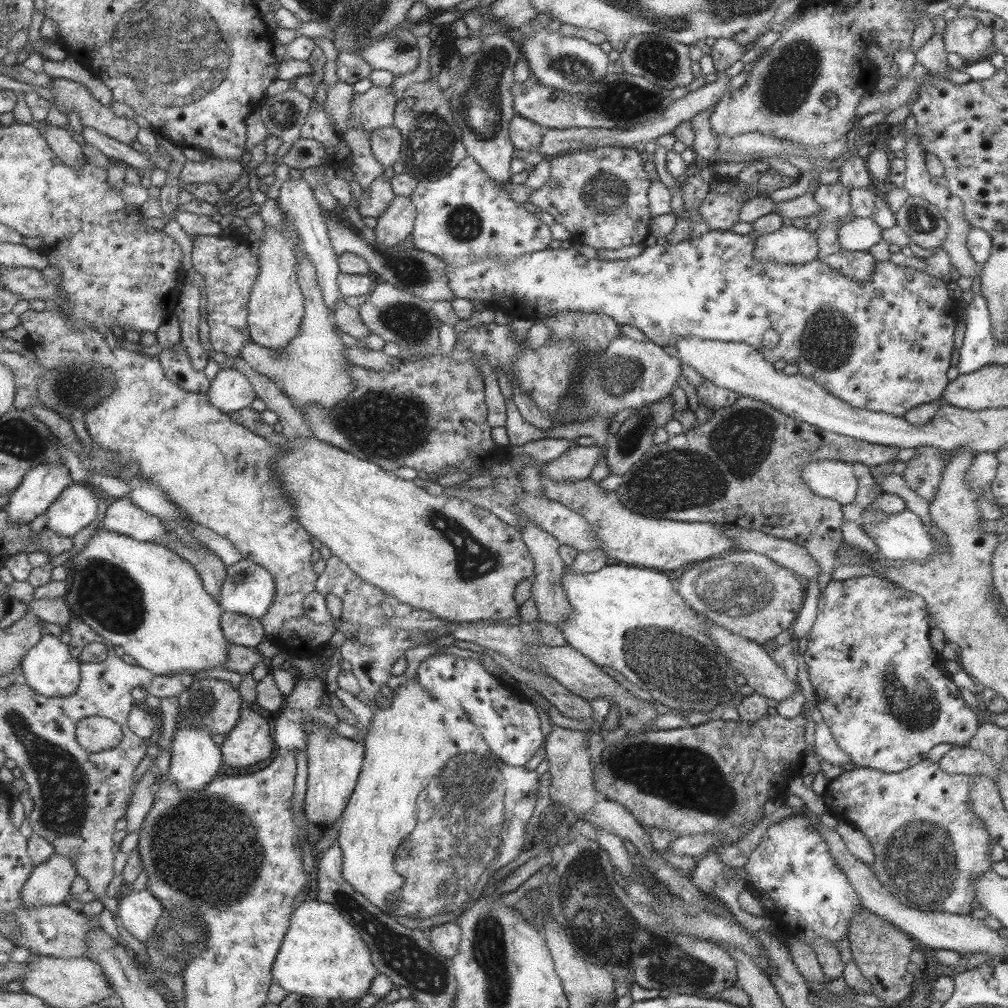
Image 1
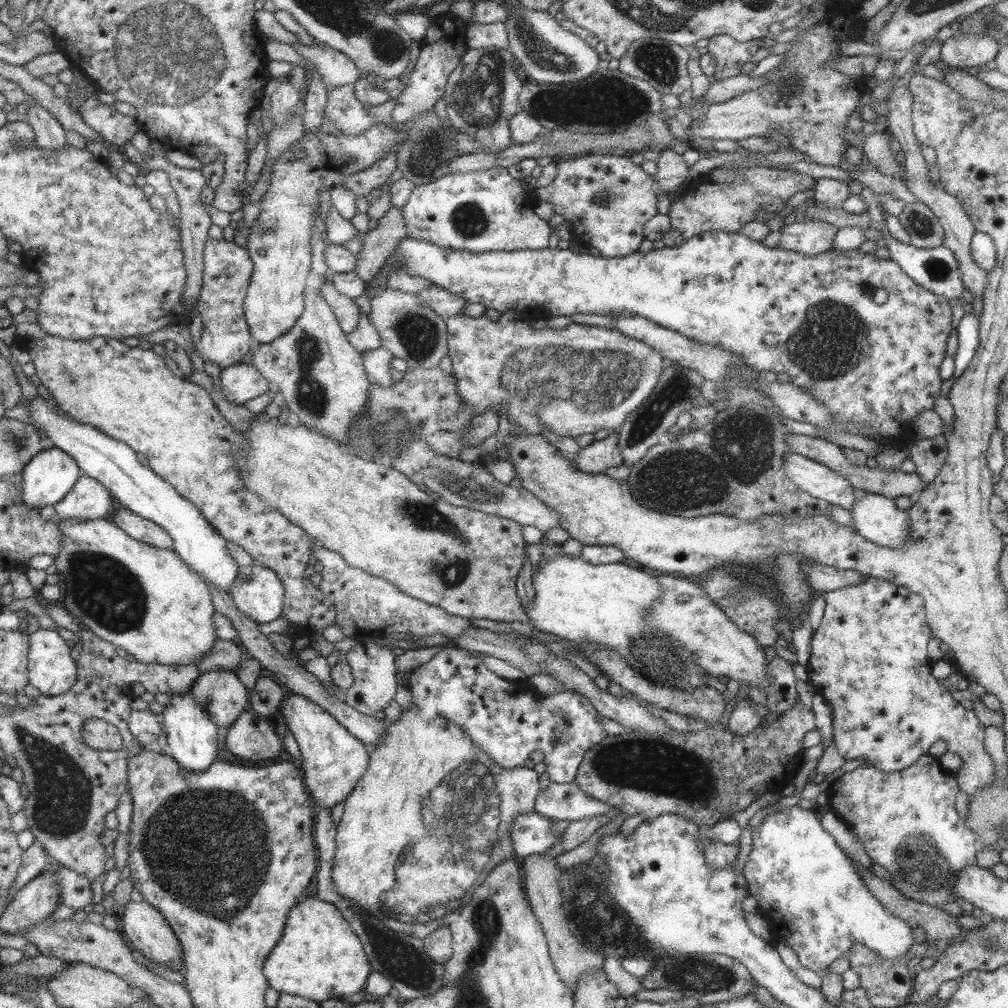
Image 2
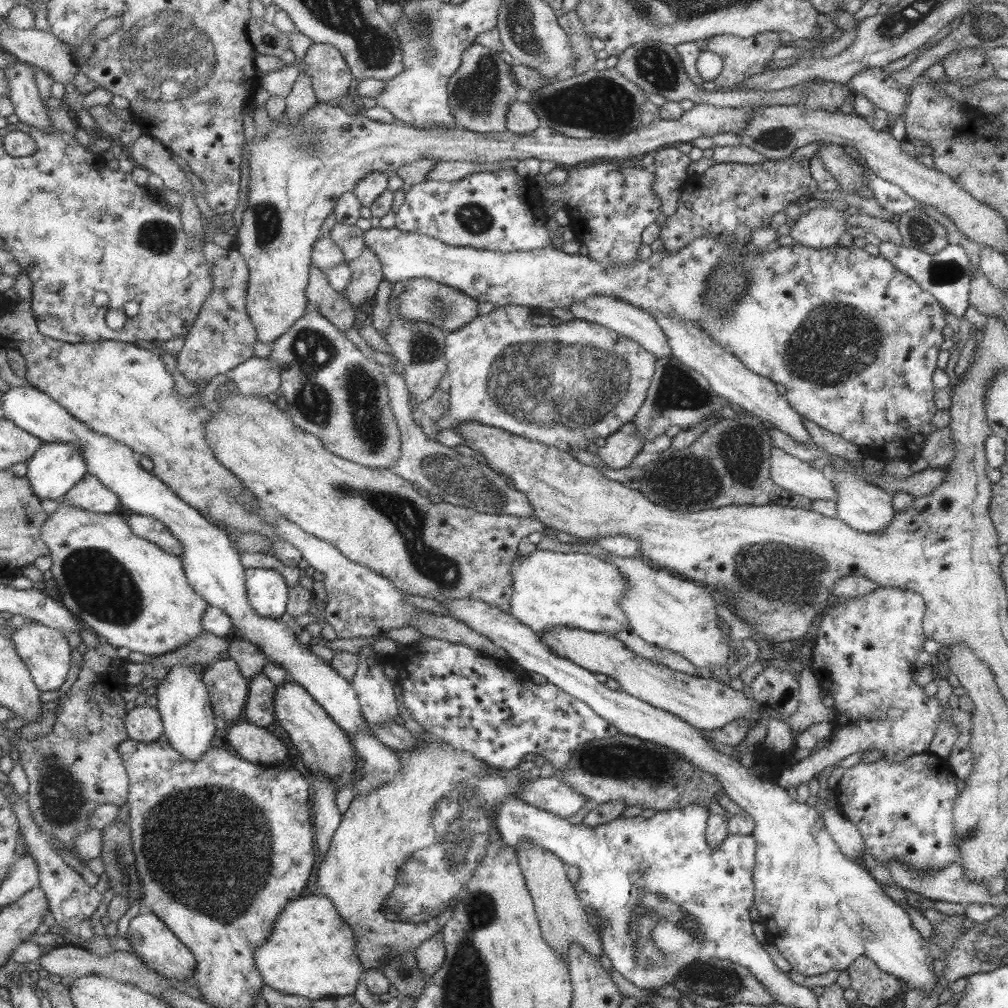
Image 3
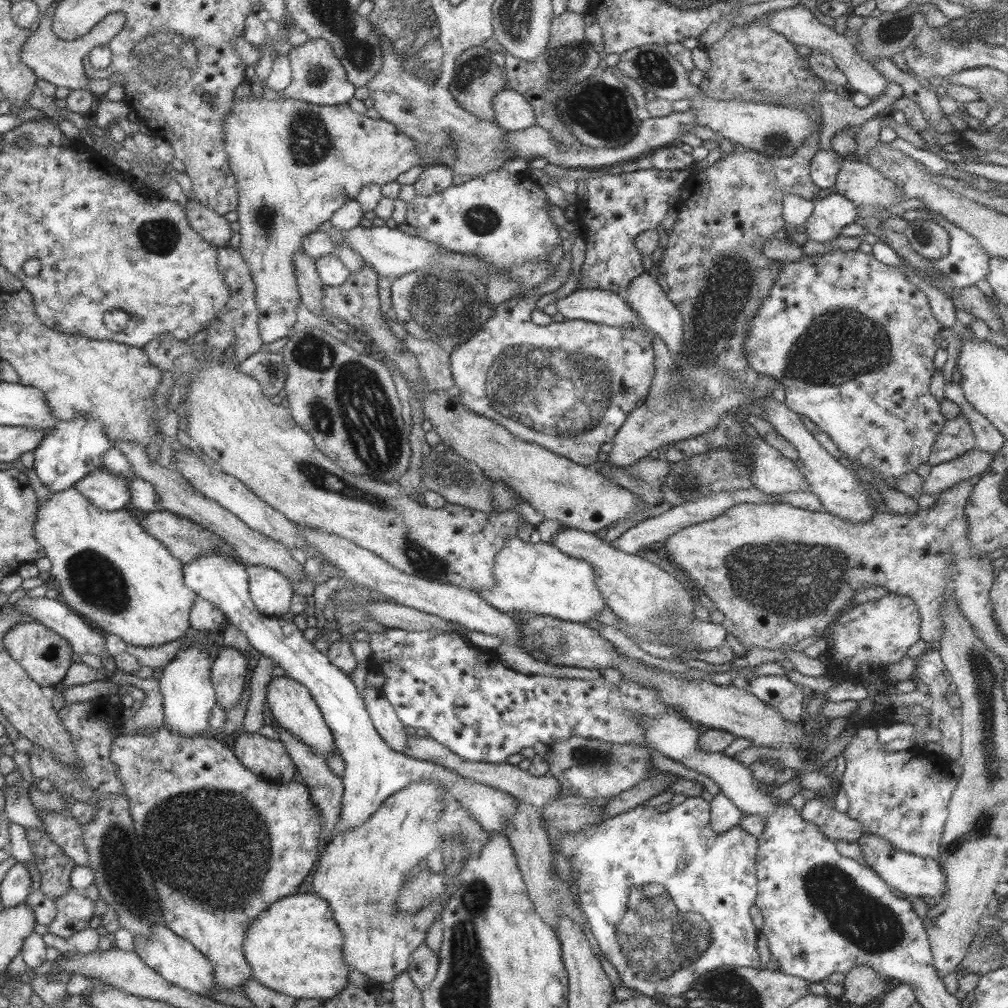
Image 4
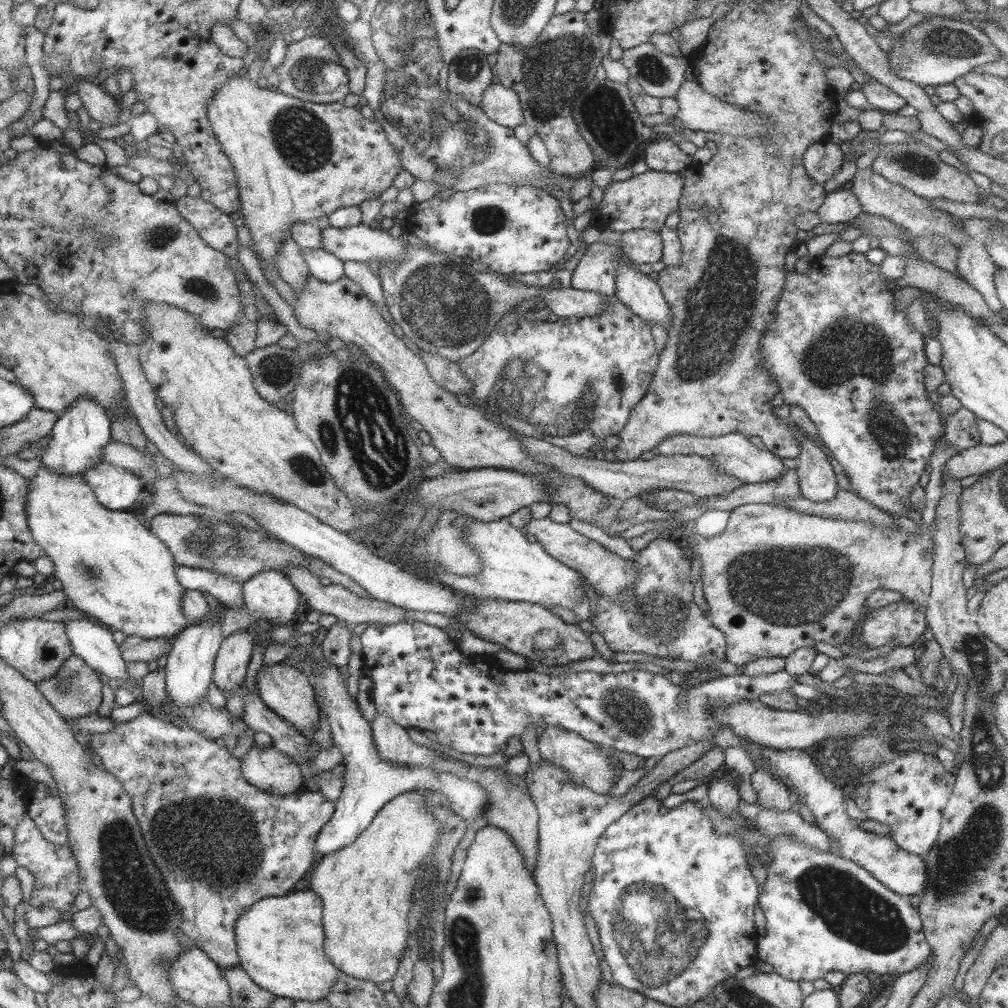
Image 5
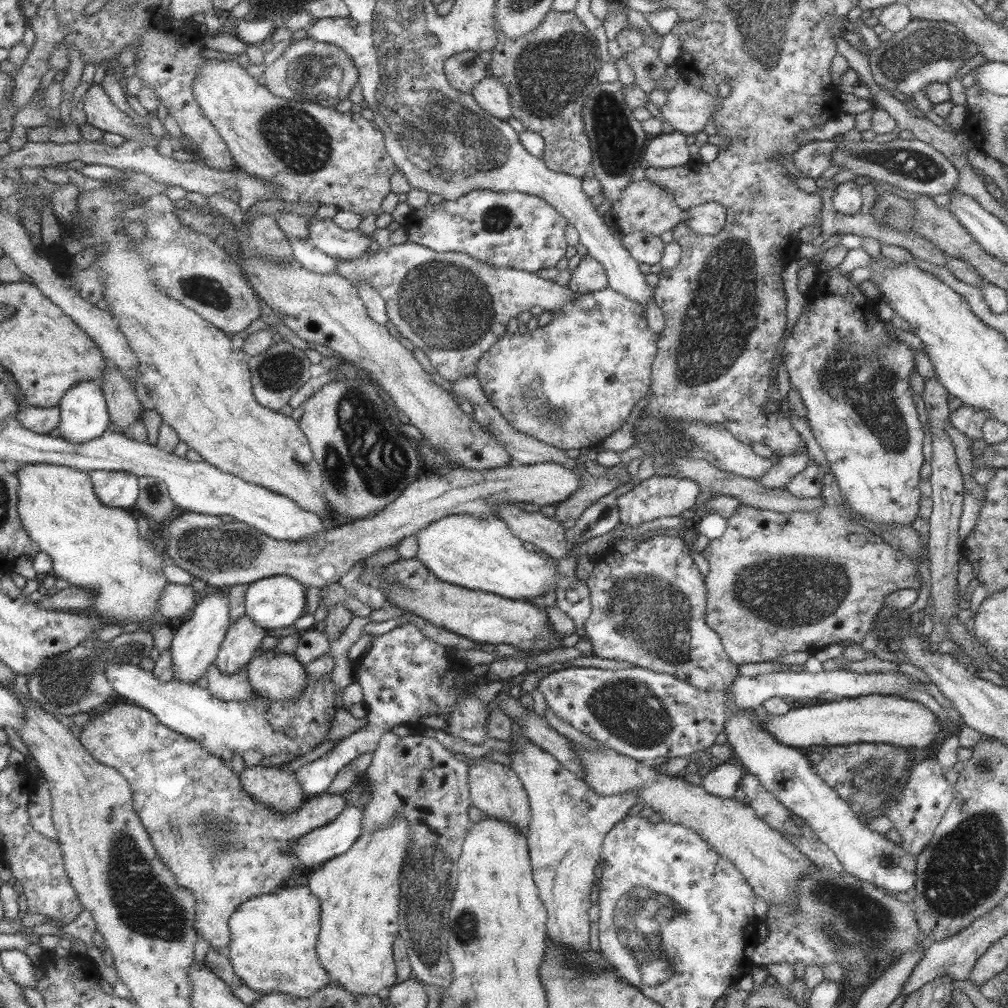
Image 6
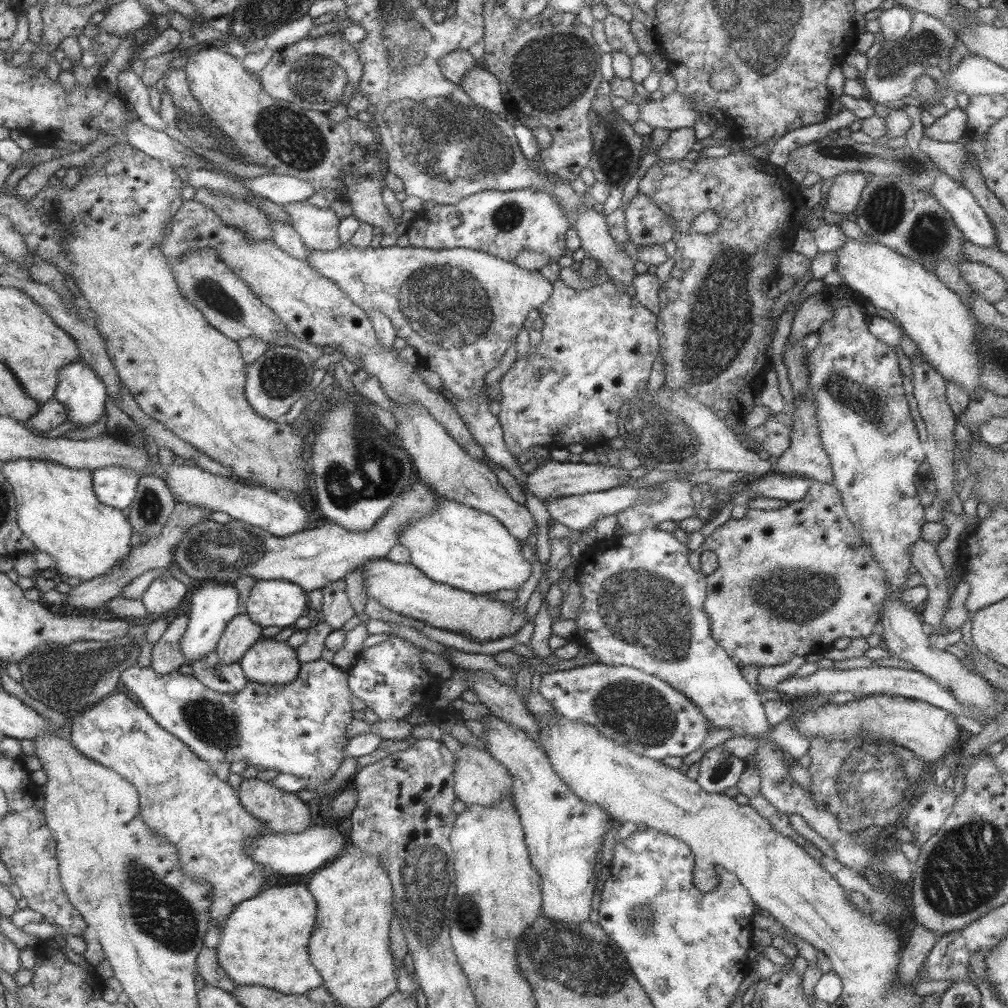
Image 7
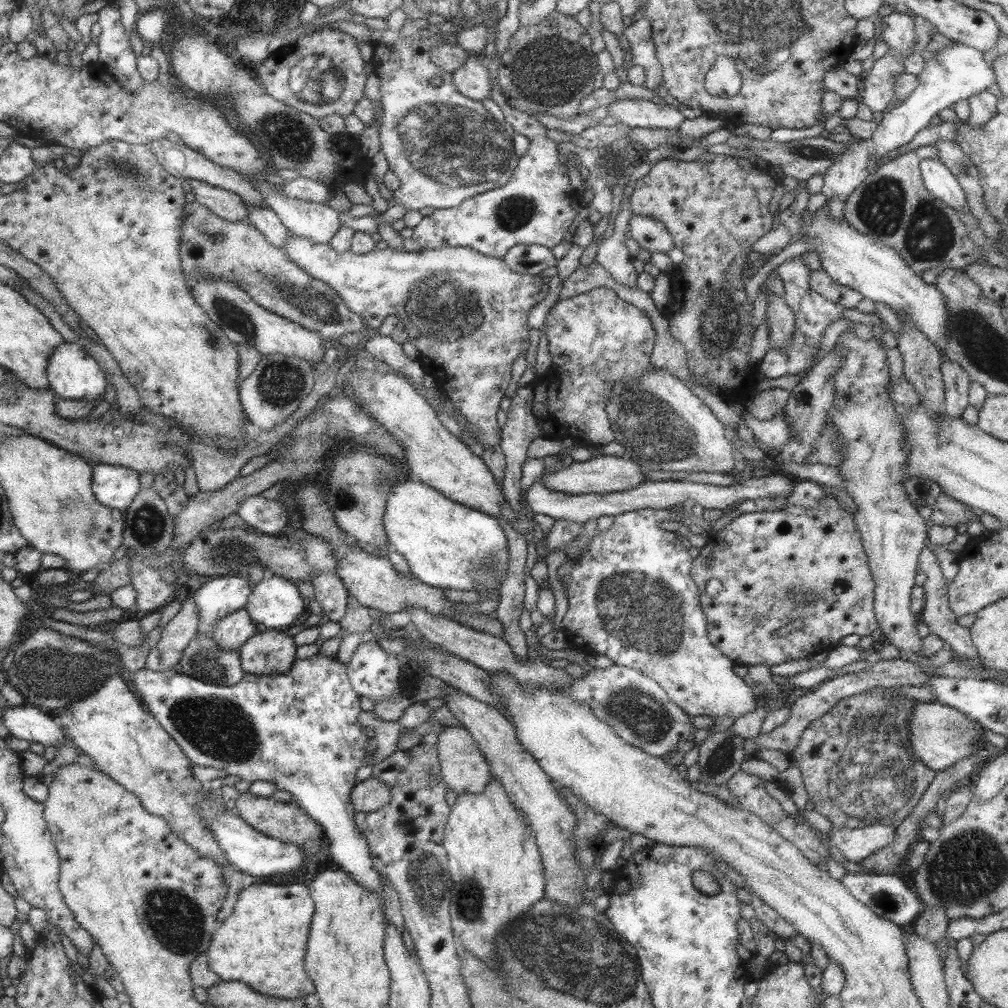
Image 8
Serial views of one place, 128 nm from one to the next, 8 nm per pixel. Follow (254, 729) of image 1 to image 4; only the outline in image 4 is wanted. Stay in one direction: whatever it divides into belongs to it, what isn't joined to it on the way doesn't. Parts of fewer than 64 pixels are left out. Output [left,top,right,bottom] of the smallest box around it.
[233,731,297,782]

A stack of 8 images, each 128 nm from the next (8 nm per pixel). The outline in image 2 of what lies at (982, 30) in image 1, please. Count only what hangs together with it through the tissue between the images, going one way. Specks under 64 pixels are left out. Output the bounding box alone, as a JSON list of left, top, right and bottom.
[940,29,999,69]

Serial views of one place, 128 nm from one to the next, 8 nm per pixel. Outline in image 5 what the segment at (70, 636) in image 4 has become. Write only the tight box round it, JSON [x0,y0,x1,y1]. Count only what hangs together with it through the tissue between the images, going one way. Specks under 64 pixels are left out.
[65,620,129,685]

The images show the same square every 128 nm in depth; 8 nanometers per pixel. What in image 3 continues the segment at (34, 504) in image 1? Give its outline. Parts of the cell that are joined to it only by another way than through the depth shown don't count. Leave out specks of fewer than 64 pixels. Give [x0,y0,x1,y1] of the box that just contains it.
[26,442,89,500]

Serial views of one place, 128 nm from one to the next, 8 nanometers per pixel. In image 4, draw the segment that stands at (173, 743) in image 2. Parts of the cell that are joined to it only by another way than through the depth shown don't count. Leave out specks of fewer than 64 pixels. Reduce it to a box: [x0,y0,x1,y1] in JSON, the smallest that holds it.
[157,641,215,737]

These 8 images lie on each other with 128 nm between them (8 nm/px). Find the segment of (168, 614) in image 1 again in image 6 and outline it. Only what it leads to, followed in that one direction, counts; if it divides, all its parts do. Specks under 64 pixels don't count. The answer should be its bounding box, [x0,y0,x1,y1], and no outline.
[17,464,169,629]

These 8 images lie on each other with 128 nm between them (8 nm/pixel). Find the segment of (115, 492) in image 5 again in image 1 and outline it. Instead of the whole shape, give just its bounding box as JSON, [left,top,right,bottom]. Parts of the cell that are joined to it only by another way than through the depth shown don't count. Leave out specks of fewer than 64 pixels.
[48,483,99,538]

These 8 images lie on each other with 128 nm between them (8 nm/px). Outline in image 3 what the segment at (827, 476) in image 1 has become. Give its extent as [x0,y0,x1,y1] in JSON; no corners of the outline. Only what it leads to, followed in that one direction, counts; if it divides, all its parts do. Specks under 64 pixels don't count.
[769,448,836,501]

